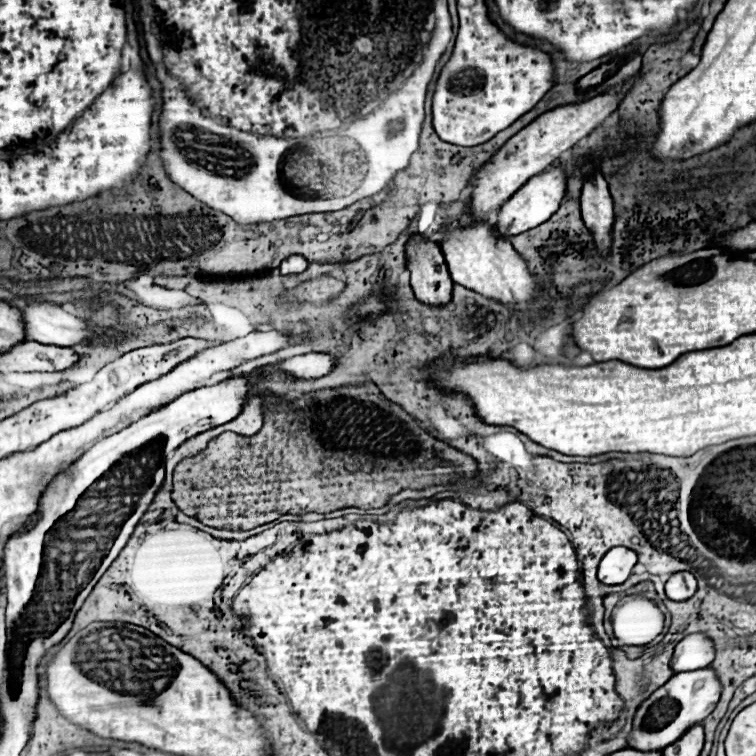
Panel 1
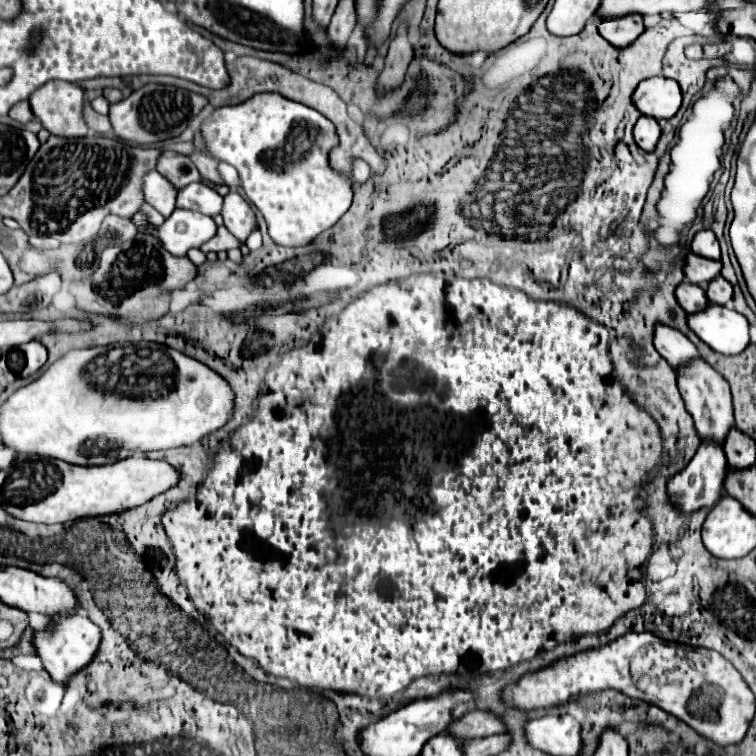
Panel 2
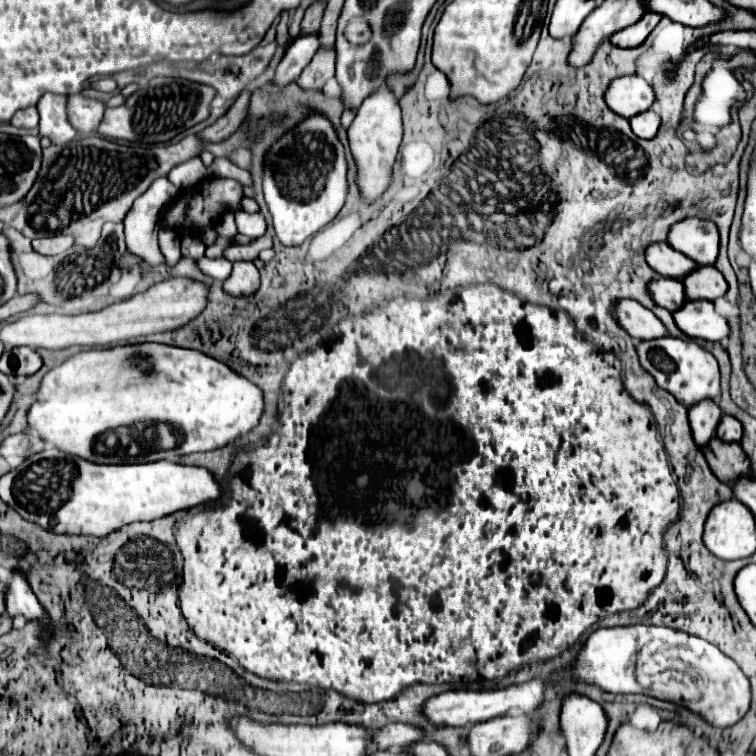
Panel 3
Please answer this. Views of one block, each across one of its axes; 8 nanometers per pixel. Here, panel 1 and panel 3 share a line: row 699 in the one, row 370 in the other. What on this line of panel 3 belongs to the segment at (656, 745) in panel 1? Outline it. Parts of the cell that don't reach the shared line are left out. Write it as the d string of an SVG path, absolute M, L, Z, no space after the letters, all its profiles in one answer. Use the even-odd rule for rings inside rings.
M660 338L656 342L640 342L638 344L640 364L656 378L658 386L668 390L682 406L690 408L702 400L718 400L720 398L720 370L716 358L700 348L696 342L680 340L680 338Z

